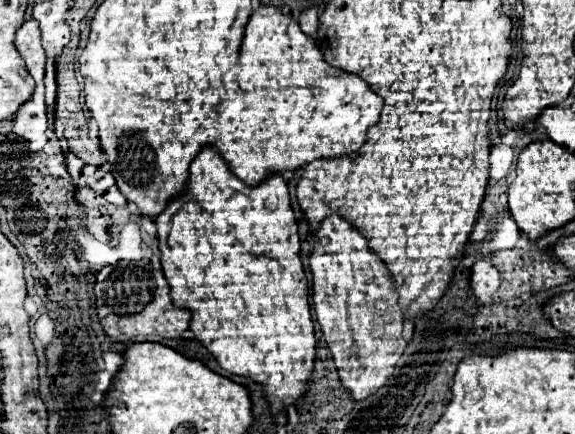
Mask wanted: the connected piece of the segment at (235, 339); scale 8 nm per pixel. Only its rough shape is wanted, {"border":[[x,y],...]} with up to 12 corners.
{"border":[[205,146],[155,224],[173,306],[279,414],[317,346],[287,182]]}

